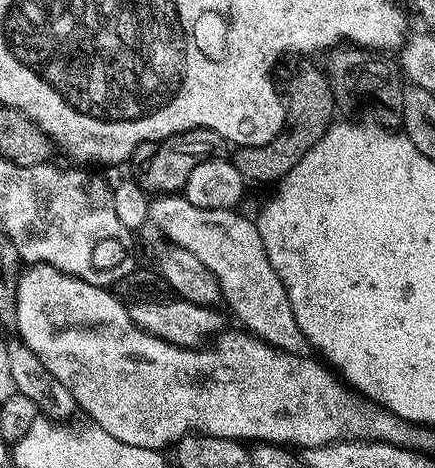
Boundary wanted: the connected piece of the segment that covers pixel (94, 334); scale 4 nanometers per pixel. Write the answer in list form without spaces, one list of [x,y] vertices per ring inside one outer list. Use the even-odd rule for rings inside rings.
[[[35,263],[27,266],[18,277],[18,292],[16,293],[16,321],[18,325],[16,335],[17,338],[26,342],[28,349],[32,349],[32,353],[36,353],[36,357],[40,357],[40,361],[44,361],[44,369],[48,369],[48,373],[52,373],[52,377],[56,377],[56,381],[60,381],[60,385],[64,385],[66,389],[71,391],[71,397],[74,398],[75,404],[80,409],[82,406],[82,411],[86,414],[83,416],[100,429],[112,433],[112,437],[116,437],[116,441],[124,441],[128,445],[136,445],[140,449],[152,449],[153,451],[162,451],[166,449],[169,443],[170,446],[177,444],[183,435],[190,432],[215,435],[221,439],[237,439],[239,441],[254,439],[253,441],[275,445],[295,443],[299,449],[319,447],[320,445],[341,443],[343,441],[378,441],[383,439],[395,445],[402,445],[407,442],[405,436],[409,431],[412,431],[411,424],[399,421],[394,417],[386,417],[386,420],[382,423],[381,417],[378,416],[380,414],[379,408],[370,405],[370,408],[366,411],[352,402],[349,395],[342,389],[343,384],[321,362],[318,362],[319,364],[312,363],[306,361],[308,360],[307,358],[284,353],[270,347],[269,344],[262,342],[249,333],[230,335],[227,339],[219,338],[217,340],[217,343],[219,342],[218,348],[215,351],[177,347],[160,337],[140,330],[132,321],[127,304],[125,302],[122,304],[112,292],[113,290],[85,283],[83,279],[78,279],[74,275],[64,275],[60,269],[49,267],[46,263]]]

